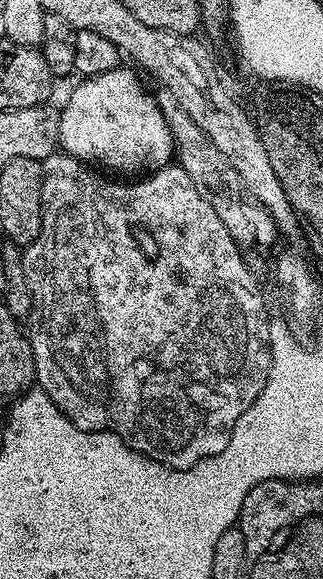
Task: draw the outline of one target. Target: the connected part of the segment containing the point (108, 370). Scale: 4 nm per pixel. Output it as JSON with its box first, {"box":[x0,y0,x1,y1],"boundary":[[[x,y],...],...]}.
{"box":[22,151,272,465],"boundary":[[[57,151],[44,158],[44,178],[42,179],[42,227],[40,238],[30,243],[22,253],[24,280],[32,292],[34,322],[36,330],[31,330],[30,340],[36,364],[36,385],[50,395],[52,402],[74,422],[79,429],[91,433],[117,433],[121,439],[131,442],[132,429],[136,429],[134,447],[142,455],[164,465],[162,449],[172,449],[172,423],[178,423],[176,407],[182,403],[184,389],[198,387],[192,381],[218,383],[218,337],[266,337],[272,335],[272,321],[264,310],[264,297],[244,262],[245,254],[237,245],[226,223],[218,219],[218,211],[210,207],[208,200],[194,187],[190,175],[178,163],[170,163],[162,169],[149,172],[143,179],[136,179],[133,185],[123,185],[123,180],[113,179],[97,171],[91,164],[71,157],[69,153]]]}

